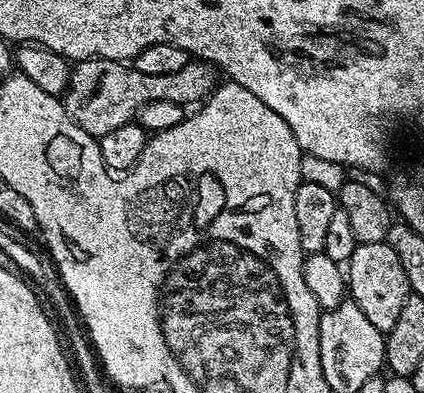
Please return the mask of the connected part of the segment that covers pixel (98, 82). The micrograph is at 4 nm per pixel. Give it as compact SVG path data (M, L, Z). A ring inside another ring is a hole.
M87 58L83 62L74 63L71 79L67 81L67 89L63 91L61 101L72 120L85 128L89 136L98 140L105 136L105 132L114 132L116 128L121 128L121 124L136 121L139 110L145 108L145 104L153 104L155 100L169 100L184 108L202 103L211 97L216 88L215 74L216 67L210 62L198 60L189 60L185 68L178 72L168 72L166 76L148 76L145 72L137 72L134 64L108 58Z

